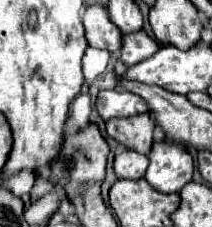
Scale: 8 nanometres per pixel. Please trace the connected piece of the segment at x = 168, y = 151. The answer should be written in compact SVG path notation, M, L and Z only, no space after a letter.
M157 141L149 153L149 167L145 179L161 193L179 193L193 179L193 157L177 143Z

